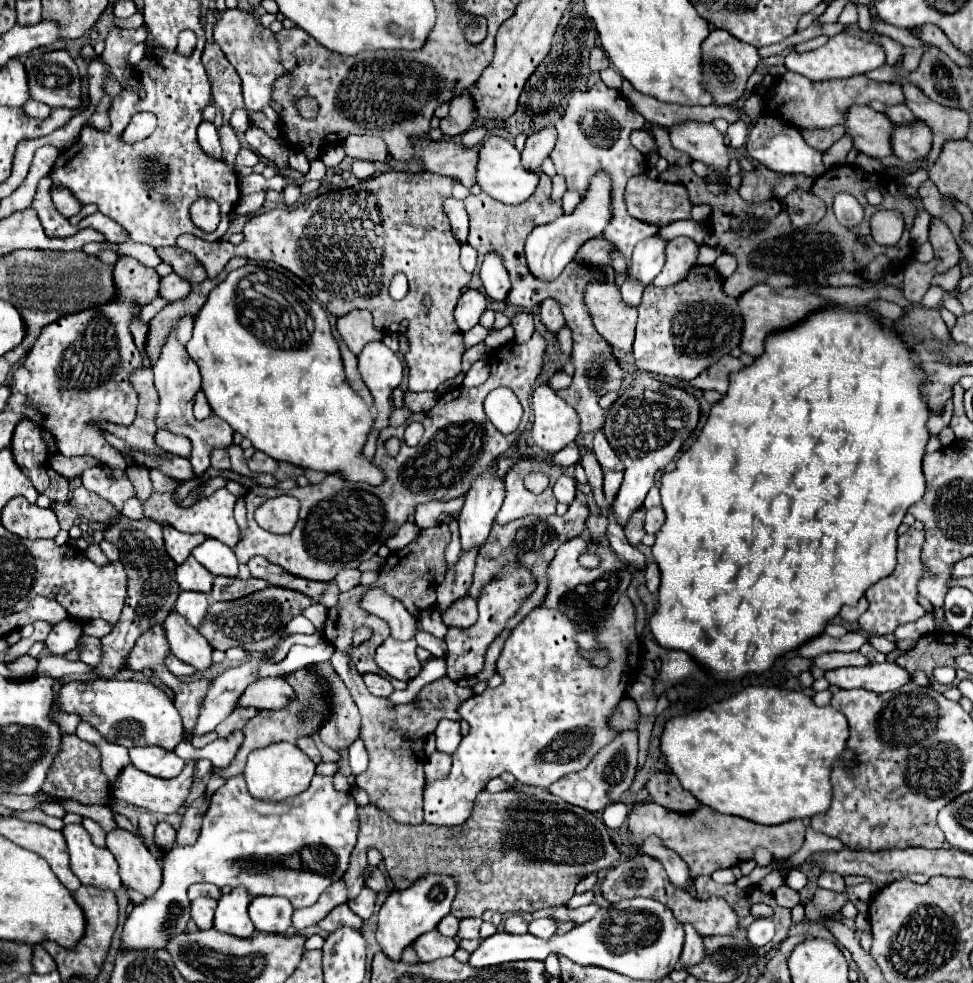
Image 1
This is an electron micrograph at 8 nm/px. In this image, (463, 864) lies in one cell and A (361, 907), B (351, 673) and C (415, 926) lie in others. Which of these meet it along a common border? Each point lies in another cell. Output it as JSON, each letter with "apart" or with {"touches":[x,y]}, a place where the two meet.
{"A":{"touches":[357,895]},"B":{"touches":[392,818]},"C":{"touches":[435,872]}}

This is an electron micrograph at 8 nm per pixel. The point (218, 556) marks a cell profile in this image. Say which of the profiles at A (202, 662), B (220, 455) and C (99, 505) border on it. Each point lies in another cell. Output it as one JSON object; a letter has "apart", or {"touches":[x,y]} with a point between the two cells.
{"A":"apart","B":"apart","C":"apart"}

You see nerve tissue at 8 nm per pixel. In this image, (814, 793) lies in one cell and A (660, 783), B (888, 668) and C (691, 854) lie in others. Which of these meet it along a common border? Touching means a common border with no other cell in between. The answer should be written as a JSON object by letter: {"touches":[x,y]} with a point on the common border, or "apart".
{"A":{"touches":[684,788]},"B":"apart","C":{"touches":[746,818]}}

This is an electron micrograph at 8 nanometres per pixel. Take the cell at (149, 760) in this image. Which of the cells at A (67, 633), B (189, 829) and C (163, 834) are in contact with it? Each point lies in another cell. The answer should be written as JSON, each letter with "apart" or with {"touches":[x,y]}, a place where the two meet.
{"A":"apart","B":"apart","C":"apart"}

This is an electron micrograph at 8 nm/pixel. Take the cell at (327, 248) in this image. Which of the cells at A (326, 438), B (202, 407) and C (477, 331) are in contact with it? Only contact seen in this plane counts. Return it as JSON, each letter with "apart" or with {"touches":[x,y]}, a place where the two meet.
{"A":{"touches":[321,305]},"B":"apart","C":{"touches":[463,341]}}

